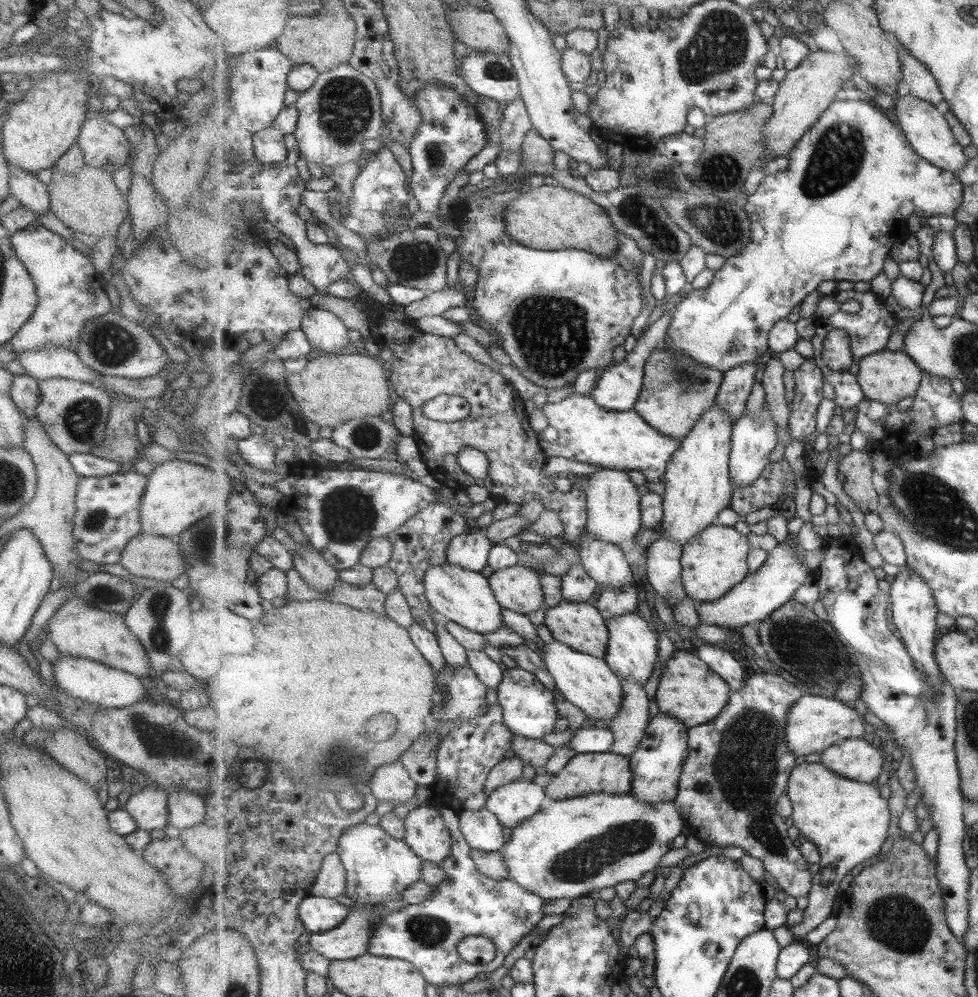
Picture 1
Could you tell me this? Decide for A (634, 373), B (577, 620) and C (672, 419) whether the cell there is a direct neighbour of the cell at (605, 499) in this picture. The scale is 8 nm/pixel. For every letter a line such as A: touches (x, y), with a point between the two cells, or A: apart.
A: apart
B: apart
C: apart

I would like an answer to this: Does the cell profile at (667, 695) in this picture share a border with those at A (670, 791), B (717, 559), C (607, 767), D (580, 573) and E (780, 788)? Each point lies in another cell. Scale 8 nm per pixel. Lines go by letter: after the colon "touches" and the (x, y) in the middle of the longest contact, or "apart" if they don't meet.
A: touches (675, 717)
B: apart
C: apart
D: apart
E: touches (714, 717)

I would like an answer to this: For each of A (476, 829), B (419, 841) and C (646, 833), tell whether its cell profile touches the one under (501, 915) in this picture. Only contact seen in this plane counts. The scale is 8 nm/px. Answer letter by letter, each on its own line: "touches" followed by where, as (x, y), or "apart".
A: touches (463, 834)
B: touches (449, 829)
C: touches (527, 889)

